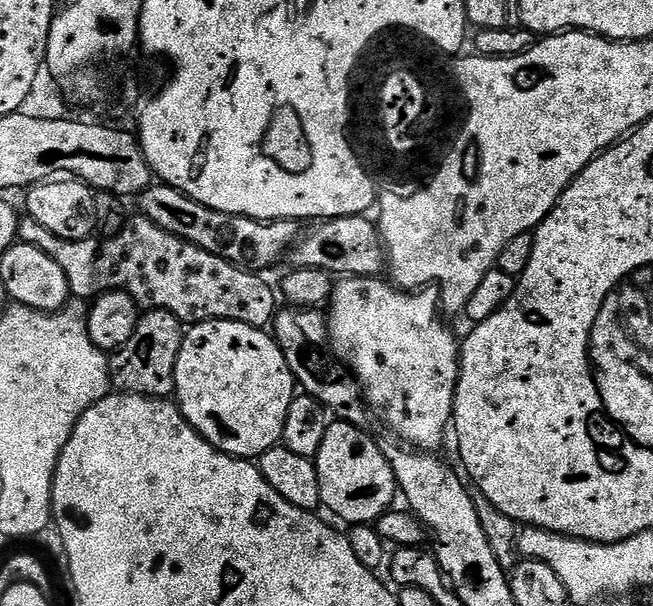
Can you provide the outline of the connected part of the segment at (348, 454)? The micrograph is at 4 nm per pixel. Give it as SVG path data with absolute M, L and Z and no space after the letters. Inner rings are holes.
M345 420L329 423L326 438L322 438L322 450L314 458L320 503L348 526L371 525L393 507L392 499L398 496L396 475L384 457L383 447L376 445L364 431Z

